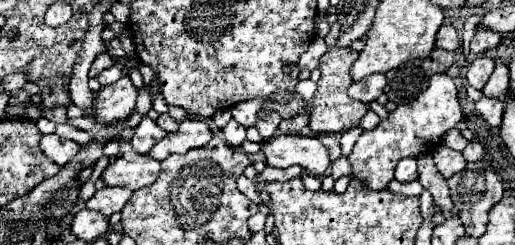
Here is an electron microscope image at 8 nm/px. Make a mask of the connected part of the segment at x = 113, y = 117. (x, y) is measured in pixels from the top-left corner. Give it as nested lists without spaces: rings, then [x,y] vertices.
[[[127,76],[117,80],[115,84],[103,86],[93,102],[93,116],[99,124],[125,122],[135,110],[137,88],[131,84]]]

